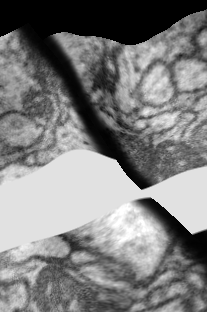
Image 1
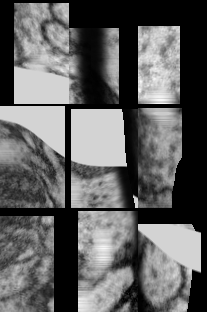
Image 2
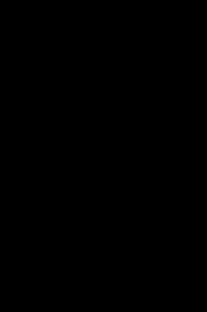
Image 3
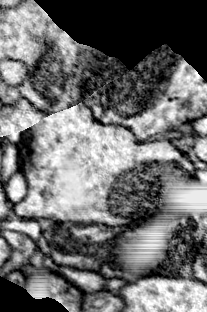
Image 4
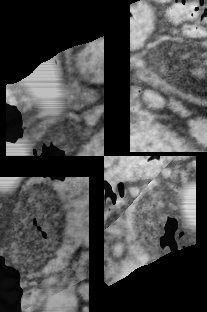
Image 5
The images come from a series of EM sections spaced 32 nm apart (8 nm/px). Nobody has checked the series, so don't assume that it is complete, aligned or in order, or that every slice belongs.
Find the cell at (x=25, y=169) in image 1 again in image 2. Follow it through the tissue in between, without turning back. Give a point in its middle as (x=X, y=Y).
(x=97, y=303)

